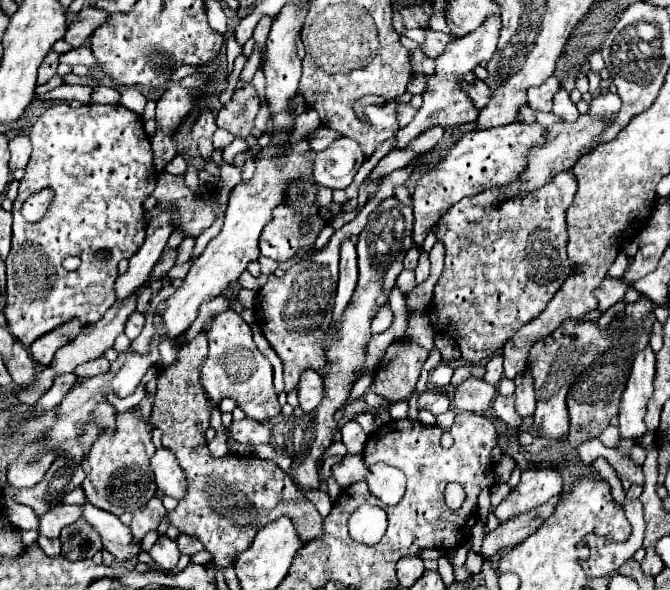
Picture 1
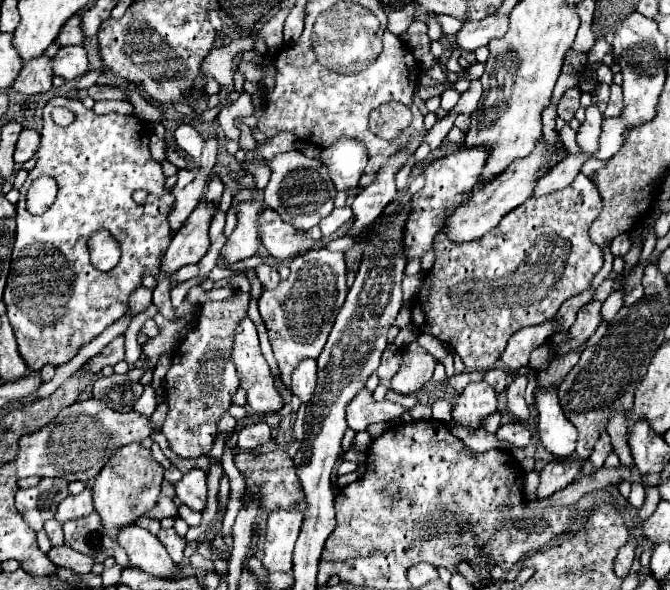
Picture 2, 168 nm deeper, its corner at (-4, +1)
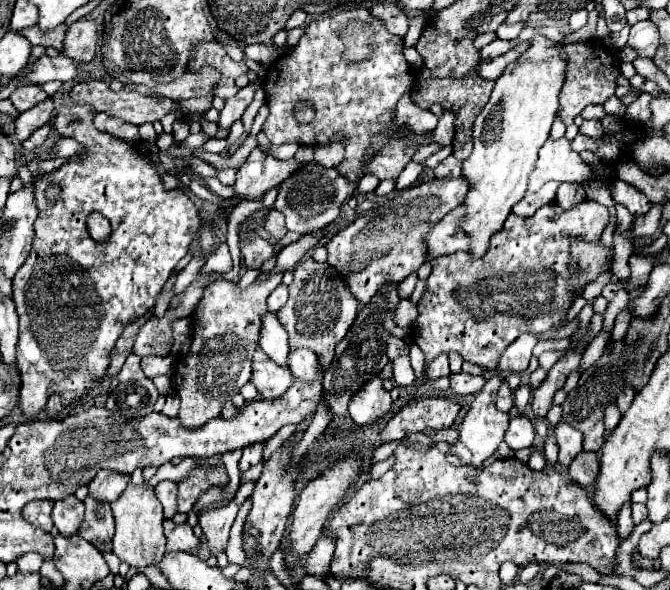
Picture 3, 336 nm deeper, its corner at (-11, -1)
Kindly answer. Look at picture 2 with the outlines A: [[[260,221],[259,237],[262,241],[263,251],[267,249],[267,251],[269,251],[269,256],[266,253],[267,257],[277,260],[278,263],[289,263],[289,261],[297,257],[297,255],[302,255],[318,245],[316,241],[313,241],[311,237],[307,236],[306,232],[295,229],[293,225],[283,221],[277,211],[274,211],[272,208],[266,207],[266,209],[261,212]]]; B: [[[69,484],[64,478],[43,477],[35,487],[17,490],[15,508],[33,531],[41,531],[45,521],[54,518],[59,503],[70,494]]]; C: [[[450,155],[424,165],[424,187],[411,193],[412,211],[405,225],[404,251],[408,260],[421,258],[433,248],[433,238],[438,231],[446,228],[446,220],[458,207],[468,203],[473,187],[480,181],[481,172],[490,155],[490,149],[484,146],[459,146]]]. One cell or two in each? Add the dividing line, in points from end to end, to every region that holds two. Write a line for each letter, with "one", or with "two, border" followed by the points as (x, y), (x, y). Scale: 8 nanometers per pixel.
A: one
B: one
C: one

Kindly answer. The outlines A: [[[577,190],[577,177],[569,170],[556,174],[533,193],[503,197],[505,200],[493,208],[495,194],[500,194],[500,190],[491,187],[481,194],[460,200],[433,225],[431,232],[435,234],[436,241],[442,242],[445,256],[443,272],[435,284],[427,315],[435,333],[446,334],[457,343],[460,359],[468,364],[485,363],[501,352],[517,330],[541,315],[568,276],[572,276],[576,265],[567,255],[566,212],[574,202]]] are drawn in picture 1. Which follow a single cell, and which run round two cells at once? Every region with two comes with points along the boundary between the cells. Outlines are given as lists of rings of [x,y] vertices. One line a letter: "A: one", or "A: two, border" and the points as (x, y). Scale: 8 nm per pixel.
A: one

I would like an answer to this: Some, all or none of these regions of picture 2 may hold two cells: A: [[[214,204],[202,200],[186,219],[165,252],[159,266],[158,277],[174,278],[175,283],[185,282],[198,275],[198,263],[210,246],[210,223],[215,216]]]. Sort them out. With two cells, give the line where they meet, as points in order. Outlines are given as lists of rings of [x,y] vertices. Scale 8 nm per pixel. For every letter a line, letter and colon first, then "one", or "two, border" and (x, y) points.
A: two, border (197, 263), (185, 264), (174, 274), (174, 277)

